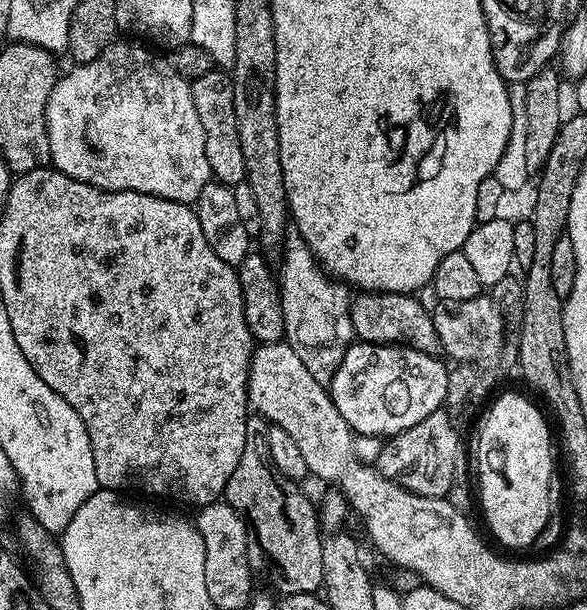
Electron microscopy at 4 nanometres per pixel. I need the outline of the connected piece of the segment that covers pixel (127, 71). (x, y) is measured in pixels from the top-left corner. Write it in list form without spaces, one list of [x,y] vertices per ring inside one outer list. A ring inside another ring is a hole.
[[[118,40],[110,43],[91,61],[76,64],[72,68],[74,71],[69,71],[66,75],[64,72],[58,78],[57,84],[51,89],[51,93],[47,97],[43,120],[43,134],[49,143],[49,163],[67,177],[71,177],[75,181],[83,181],[87,185],[95,185],[104,191],[134,191],[135,193],[147,193],[155,197],[170,199],[173,203],[192,204],[200,197],[201,190],[211,183],[211,176],[205,157],[203,123],[199,121],[199,115],[195,113],[195,105],[189,92],[190,84],[188,80],[179,77],[176,66],[170,60],[164,62],[159,56],[143,48],[146,46],[142,44],[123,41]]]

